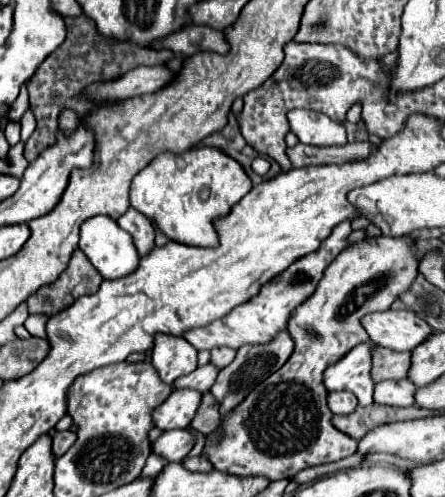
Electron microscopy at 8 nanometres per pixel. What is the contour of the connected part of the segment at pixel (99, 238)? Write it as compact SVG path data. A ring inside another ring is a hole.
M105 215L91 217L81 225L79 249L83 249L83 253L87 255L91 265L103 275L103 279L127 277L127 273L139 267L139 253L131 241L131 235L127 235L111 217L105 217Z

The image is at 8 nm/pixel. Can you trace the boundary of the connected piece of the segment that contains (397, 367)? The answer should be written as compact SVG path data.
M375 347L373 349L373 369L371 369L371 377L375 383L387 381L387 379L405 379L407 371L411 365L411 353L397 353L385 347Z

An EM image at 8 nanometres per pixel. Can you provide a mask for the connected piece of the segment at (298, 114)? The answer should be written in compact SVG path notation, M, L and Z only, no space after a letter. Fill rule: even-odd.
M295 109L287 117L289 117L289 123L291 123L291 131L305 145L335 147L335 145L347 143L343 123L331 121L327 115L323 115L319 111Z

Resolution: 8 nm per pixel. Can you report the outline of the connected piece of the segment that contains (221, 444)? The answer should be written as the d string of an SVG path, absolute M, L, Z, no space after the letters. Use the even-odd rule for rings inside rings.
M371 237L343 251L325 271L317 291L299 305L289 319L295 351L289 361L259 383L235 409L223 417L221 439L209 435L203 455L217 471L233 475L263 475L273 481L293 479L301 469L333 463L357 451L357 441L331 425L323 371L347 355L355 345L369 341L361 317L387 311L417 277L417 257L409 237Z

